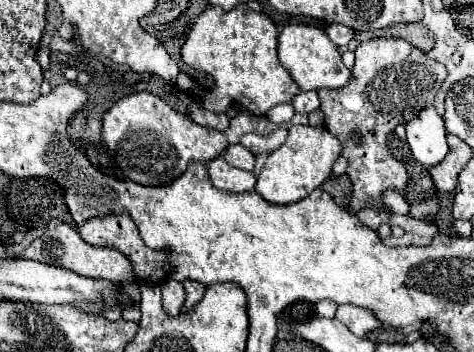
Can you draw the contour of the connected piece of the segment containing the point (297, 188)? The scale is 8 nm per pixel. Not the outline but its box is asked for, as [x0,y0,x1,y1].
[255,125,341,205]

